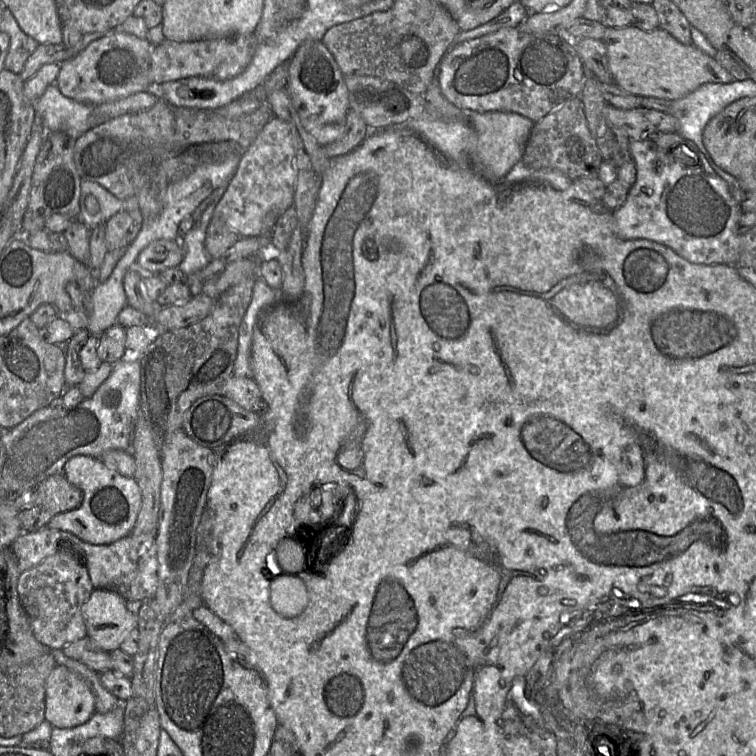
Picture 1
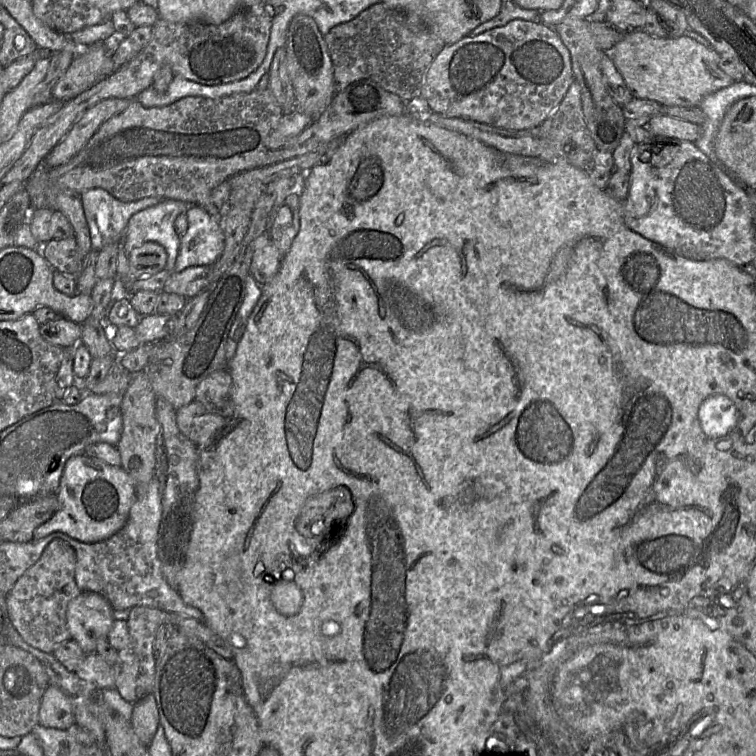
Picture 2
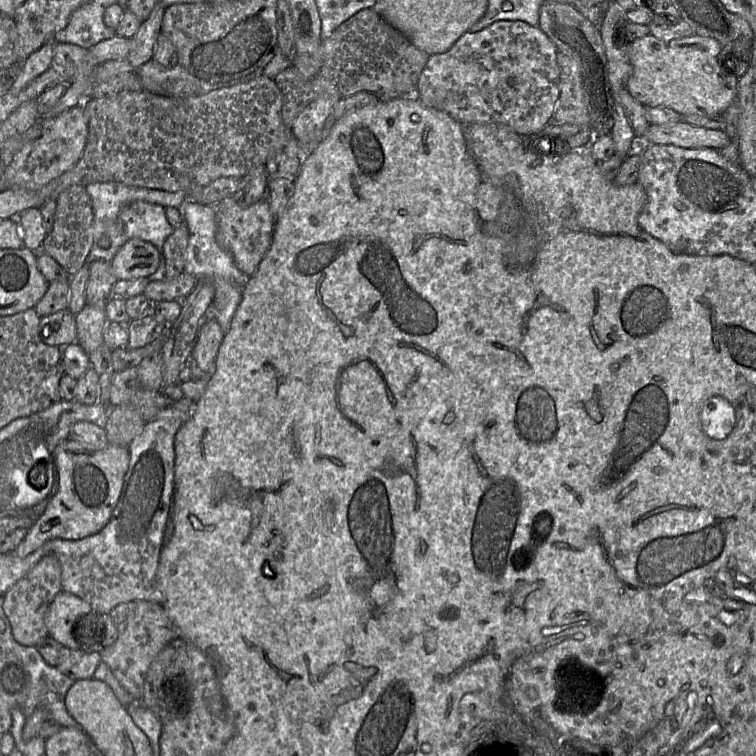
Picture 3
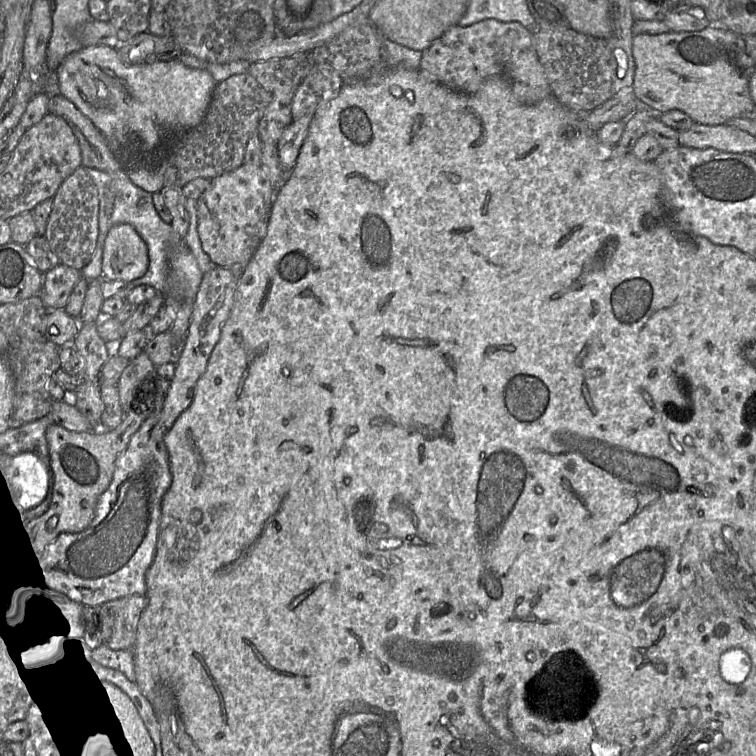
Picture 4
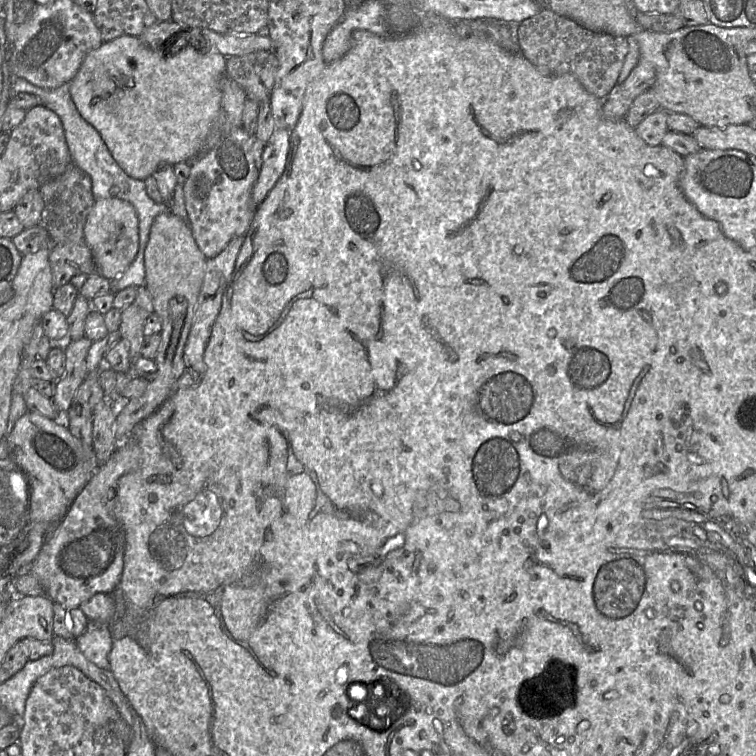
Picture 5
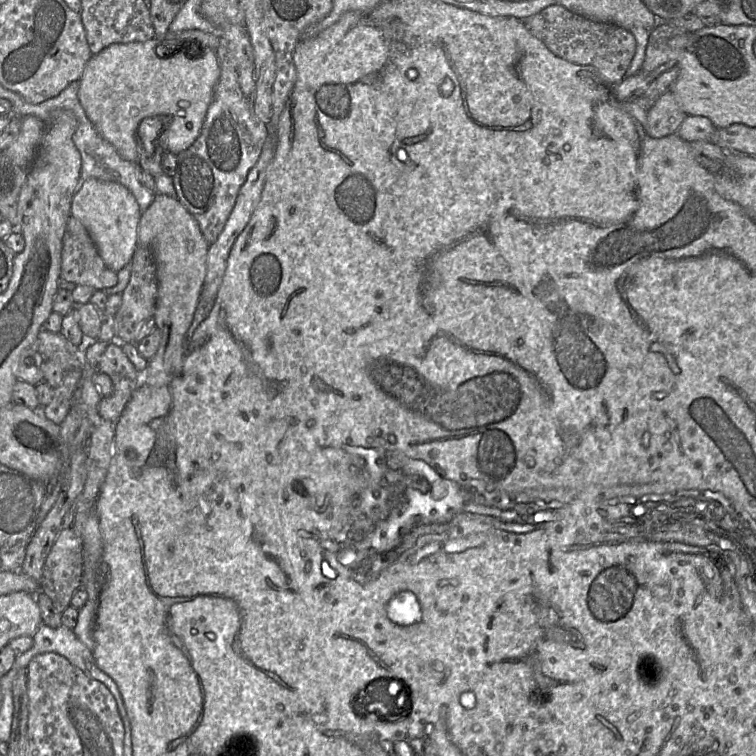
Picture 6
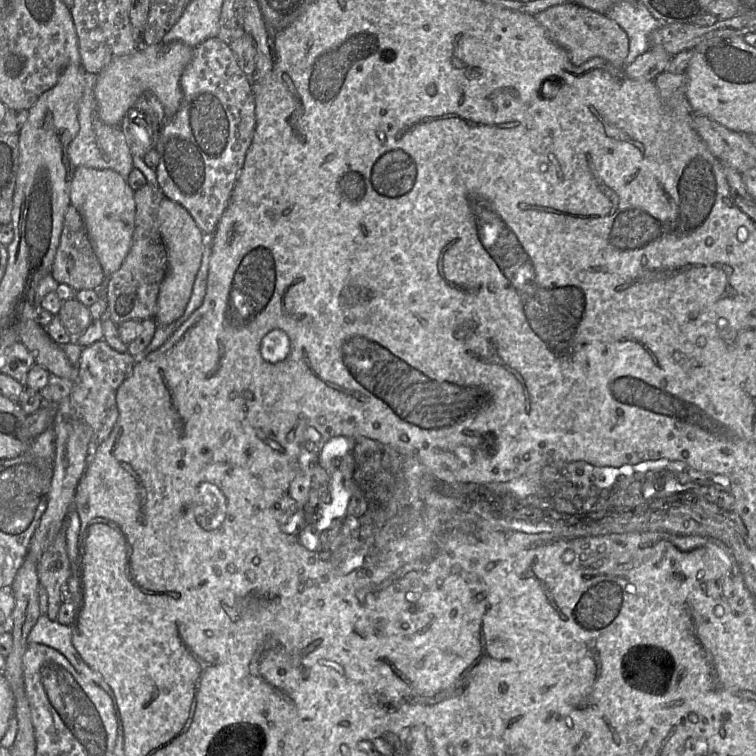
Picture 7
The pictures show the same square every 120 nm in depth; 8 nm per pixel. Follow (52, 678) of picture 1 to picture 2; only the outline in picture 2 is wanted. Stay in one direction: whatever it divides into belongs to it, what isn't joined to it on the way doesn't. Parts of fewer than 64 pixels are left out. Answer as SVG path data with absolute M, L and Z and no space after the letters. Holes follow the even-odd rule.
M48 685L39 709L39 725L65 730L75 724L73 704L60 688Z

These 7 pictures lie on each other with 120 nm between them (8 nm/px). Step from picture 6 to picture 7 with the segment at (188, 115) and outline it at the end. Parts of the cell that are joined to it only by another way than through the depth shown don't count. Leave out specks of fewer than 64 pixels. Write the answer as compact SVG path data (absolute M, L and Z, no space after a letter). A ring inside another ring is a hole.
M161 42L143 46L132 54L113 59L97 74L93 90L101 121L110 126L120 127L124 115L146 91L157 96L164 107L167 119L172 118L182 100L180 78L192 59L193 49L184 43Z

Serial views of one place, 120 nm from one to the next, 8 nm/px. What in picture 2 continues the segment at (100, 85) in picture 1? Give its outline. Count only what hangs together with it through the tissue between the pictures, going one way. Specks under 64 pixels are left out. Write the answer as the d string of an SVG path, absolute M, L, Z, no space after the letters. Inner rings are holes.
M108 38L79 47L79 53L53 87L51 99L68 101L113 74L116 71L113 54L117 41L116 38Z

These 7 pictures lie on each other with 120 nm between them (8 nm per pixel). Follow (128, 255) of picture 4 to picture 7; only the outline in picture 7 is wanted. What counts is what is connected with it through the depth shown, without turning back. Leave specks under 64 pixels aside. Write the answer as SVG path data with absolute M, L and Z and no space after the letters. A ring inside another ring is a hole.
M79 166L75 168L70 199L81 214L94 252L106 278L118 271L127 256L135 229L134 190L127 179L111 169Z

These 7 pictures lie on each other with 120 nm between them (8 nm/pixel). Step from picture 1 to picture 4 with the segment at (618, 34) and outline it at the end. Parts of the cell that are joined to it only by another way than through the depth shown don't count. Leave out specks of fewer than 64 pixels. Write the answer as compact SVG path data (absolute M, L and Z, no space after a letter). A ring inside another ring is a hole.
M708 25L692 32L666 32L660 34L636 34L632 38L632 56L635 72L632 88L639 103L659 114L677 109L686 113L695 123L720 125L746 114L754 107L749 90L749 70L741 69L729 55L729 50L739 35L721 25Z

